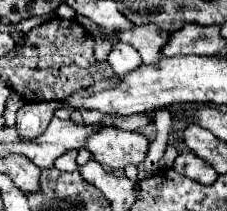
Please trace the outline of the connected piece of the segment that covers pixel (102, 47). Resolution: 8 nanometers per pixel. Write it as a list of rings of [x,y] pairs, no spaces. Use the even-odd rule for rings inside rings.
[[[95,37],[95,59],[98,61],[106,61],[112,49],[112,39],[105,41],[100,37]]]

